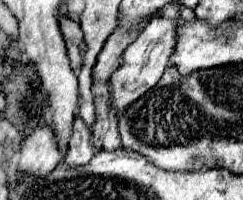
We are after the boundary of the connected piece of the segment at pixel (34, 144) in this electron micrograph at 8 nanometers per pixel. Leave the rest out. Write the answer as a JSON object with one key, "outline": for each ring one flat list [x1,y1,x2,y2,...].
{"outline":[[39,127,29,133,21,145,19,157,19,173,29,177,49,175,61,161,53,131,49,127]]}

